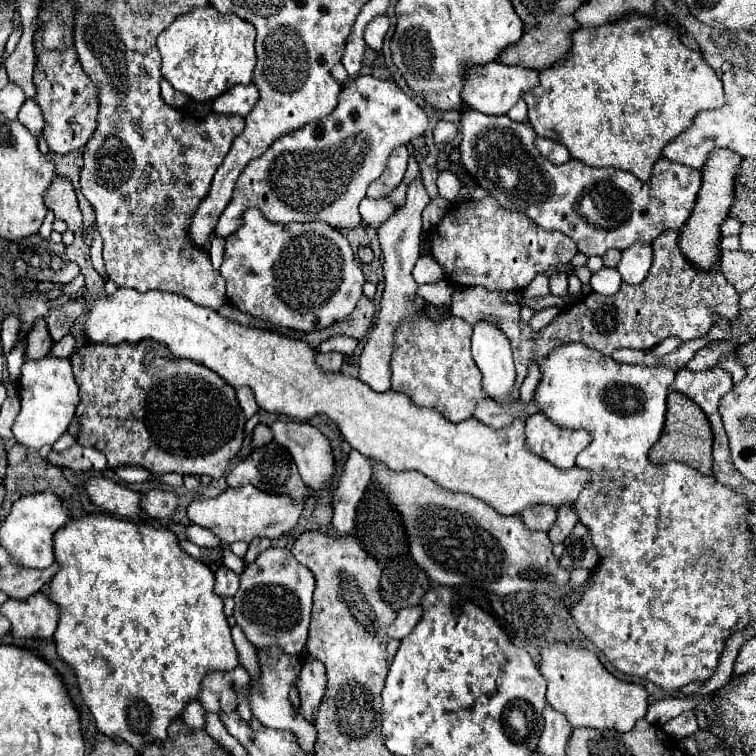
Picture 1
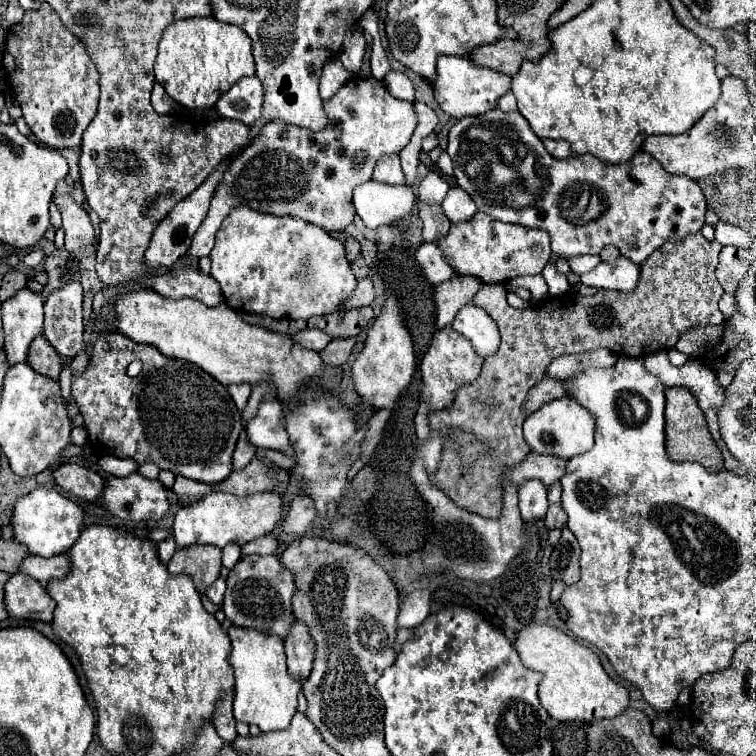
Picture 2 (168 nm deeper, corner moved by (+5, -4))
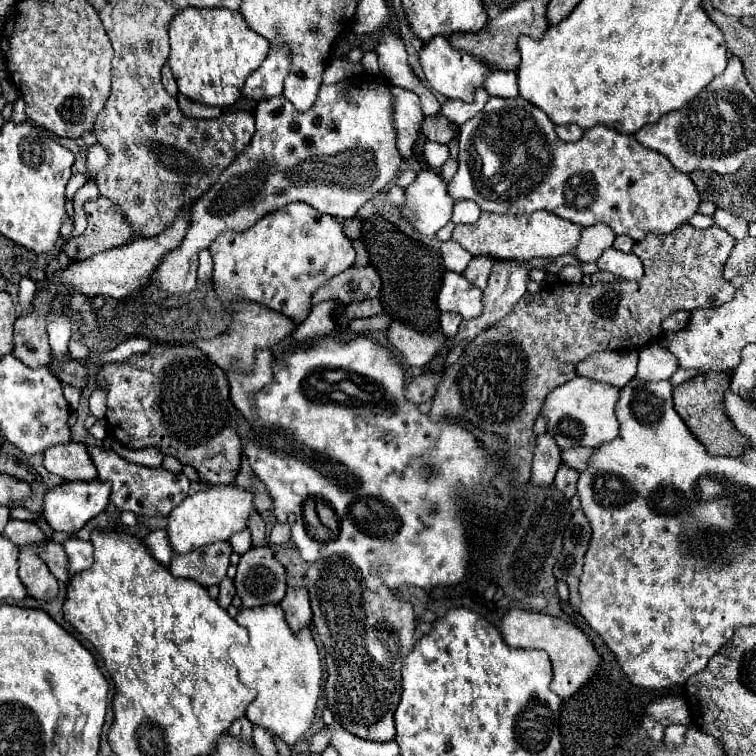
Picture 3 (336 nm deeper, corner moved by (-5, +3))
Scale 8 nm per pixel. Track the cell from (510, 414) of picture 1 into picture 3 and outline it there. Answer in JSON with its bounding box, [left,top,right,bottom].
[576,351,638,387]

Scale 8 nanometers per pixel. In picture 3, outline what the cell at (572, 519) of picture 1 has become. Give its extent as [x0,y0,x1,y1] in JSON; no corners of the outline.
[554,463,578,499]

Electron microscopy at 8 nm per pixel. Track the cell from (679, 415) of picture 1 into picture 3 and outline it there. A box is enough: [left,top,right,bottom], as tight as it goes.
[674,373,750,457]

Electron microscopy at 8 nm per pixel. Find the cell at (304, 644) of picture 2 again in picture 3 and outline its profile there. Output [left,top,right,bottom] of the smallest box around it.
[280,587,312,629]

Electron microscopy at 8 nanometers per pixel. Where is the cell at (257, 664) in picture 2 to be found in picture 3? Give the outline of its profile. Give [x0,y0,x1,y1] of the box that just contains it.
[230,605,322,745]

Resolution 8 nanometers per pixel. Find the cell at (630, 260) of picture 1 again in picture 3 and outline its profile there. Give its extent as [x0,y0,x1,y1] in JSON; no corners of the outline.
[596,247,644,279]

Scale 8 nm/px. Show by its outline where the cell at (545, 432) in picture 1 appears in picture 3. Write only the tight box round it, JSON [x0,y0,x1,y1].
[542,377,620,449]

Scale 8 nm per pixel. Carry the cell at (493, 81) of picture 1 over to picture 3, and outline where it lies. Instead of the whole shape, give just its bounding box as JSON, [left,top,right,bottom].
[420,35,488,101]

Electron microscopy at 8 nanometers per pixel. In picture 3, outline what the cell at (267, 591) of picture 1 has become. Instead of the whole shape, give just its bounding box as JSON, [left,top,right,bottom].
[234,547,286,607]

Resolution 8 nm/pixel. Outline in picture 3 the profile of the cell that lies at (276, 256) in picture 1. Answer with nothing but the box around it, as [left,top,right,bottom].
[210,203,354,323]

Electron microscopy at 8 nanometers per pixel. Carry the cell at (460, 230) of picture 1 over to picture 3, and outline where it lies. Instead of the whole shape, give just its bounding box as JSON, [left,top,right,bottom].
[452,211,582,259]

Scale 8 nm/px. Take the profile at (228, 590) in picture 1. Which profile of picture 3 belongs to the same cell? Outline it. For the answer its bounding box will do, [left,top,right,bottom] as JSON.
[218,579,236,609]

